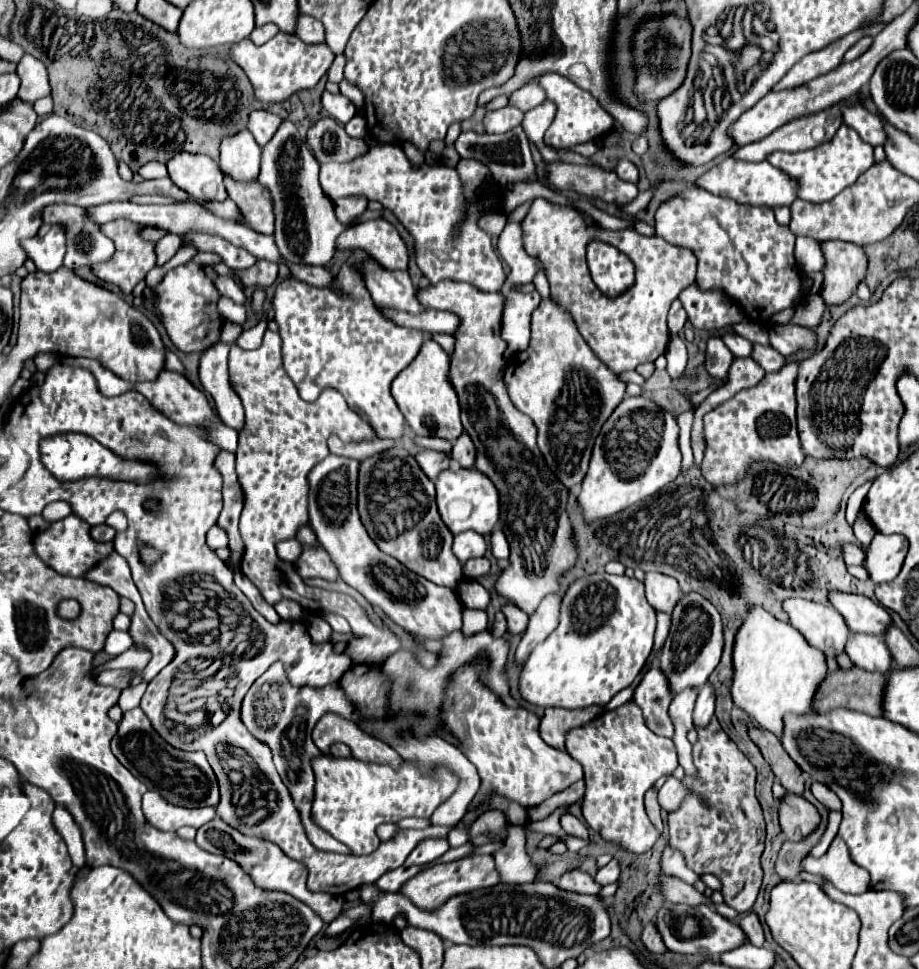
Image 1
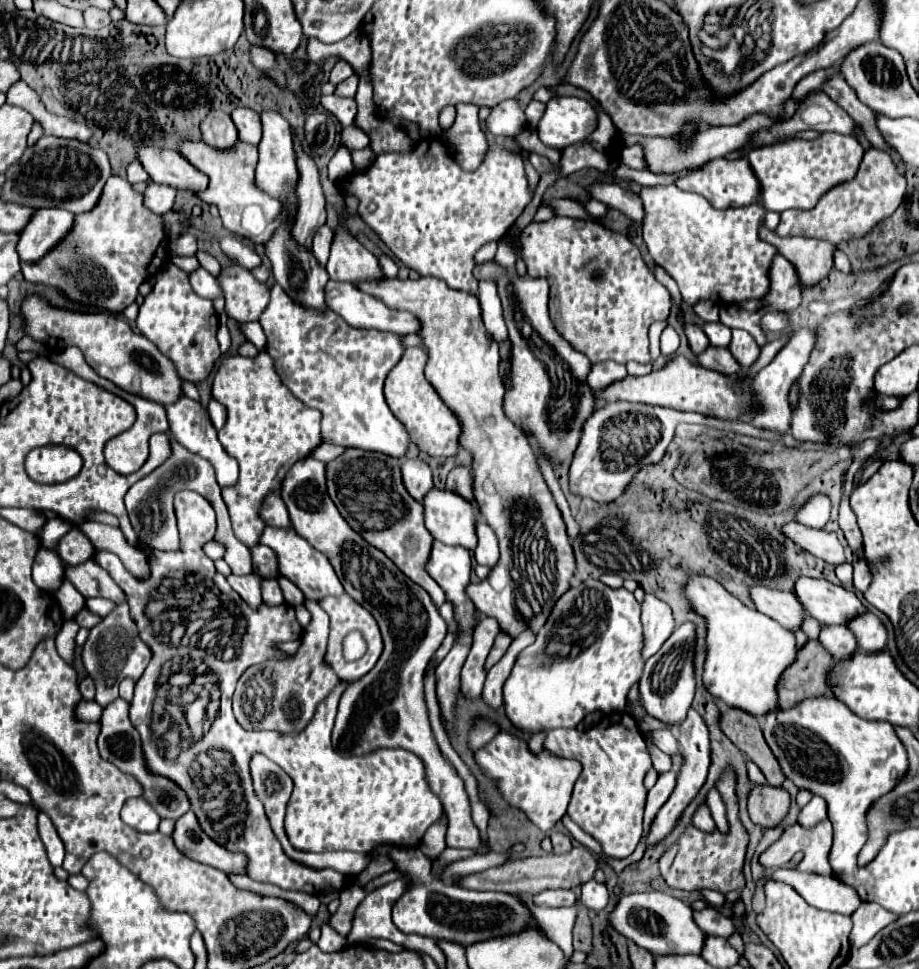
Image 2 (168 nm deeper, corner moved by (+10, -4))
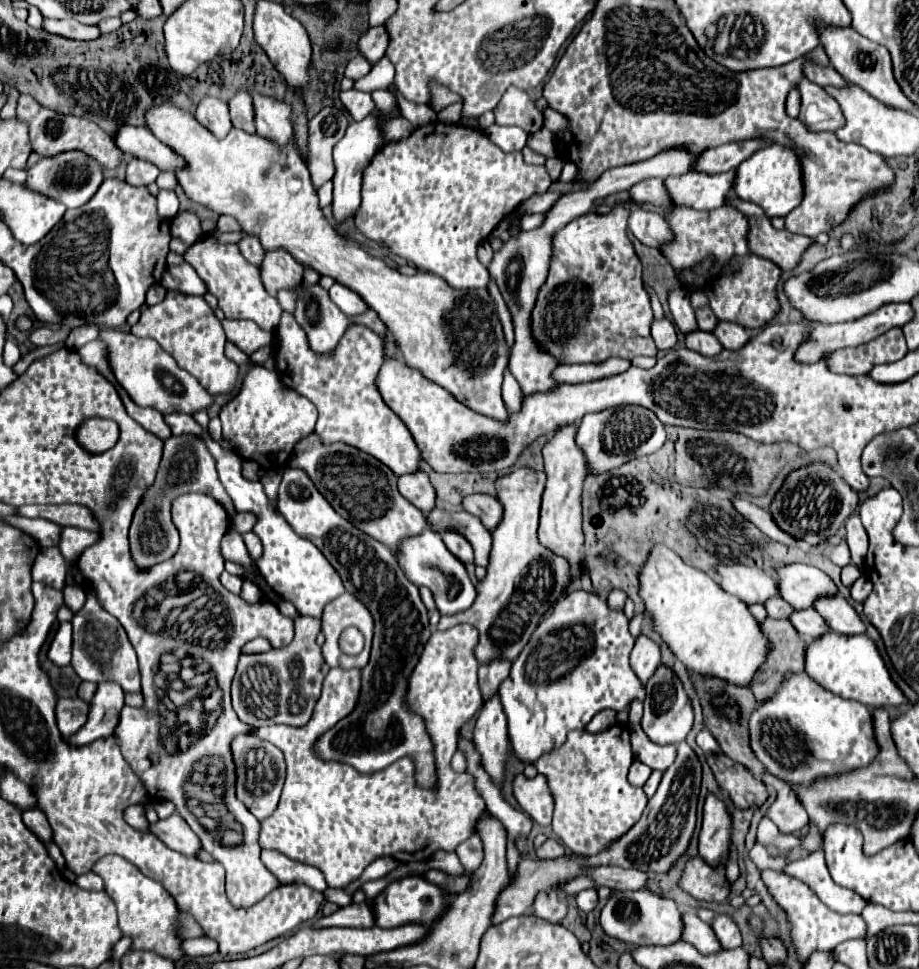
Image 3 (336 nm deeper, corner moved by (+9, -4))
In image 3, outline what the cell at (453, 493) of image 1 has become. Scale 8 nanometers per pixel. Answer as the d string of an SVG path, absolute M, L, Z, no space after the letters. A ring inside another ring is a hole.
M442 533L442 539L448 547L448 551L458 557L464 565L474 563L474 551L470 549L470 543L464 537L458 537L458 533Z

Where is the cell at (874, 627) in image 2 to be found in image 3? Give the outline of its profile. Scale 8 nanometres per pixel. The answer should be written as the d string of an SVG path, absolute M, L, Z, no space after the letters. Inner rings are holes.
M826 595L814 601L814 609L830 629L842 635L864 633L864 621L842 595Z

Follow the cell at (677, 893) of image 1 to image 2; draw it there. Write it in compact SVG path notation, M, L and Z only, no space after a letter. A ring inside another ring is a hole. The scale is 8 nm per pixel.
M705 907L703 911L693 911L695 923L707 933L707 935L721 935L721 937L729 937L735 927L731 923L729 917L721 915L715 907Z

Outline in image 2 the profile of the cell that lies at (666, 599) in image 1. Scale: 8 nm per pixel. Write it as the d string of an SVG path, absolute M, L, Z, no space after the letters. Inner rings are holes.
M647 593L641 603L641 623L645 633L643 659L649 659L661 649L661 645L669 639L669 635L675 629L671 607L659 597Z

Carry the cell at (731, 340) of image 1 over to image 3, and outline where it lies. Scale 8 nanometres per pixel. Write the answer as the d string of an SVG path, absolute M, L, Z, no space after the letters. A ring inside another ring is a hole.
M700 307L700 309L696 309L696 323L698 323L698 329L712 331L714 325L718 323L718 319L714 317L710 307Z

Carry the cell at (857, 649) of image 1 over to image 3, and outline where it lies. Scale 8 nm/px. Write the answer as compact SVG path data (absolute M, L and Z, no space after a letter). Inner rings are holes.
M794 609L788 617L788 621L794 625L794 629L798 631L800 639L810 643L812 637L820 637L822 633L830 631L826 629L826 623L818 617L818 613L814 613L814 609Z

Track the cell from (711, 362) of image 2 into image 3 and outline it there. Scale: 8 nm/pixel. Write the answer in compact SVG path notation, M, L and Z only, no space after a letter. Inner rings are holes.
M692 331L686 335L686 347L694 349L702 355L718 355L722 351L722 345L718 345L718 339L712 333L704 333L704 331Z

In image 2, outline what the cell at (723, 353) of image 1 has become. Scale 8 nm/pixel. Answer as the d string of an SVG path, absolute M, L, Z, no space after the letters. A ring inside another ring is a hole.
M687 325L685 327L685 333L687 333L687 339L689 339L689 347L691 347L691 351L695 355L701 355L709 347L709 339L703 333L703 329L699 329L695 325Z

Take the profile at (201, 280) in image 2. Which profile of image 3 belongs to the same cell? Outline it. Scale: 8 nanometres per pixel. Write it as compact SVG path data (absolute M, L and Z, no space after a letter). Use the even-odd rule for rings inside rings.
M188 263L168 267L162 275L162 287L166 287L168 291L178 291L186 295L204 295L206 293L202 279Z

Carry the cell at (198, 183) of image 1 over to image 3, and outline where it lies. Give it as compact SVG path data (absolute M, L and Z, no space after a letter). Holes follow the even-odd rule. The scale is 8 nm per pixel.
M122 125L116 131L114 141L122 149L122 153L138 157L138 159L146 159L158 165L160 171L176 171L184 165L182 159L168 145L156 139L148 127Z

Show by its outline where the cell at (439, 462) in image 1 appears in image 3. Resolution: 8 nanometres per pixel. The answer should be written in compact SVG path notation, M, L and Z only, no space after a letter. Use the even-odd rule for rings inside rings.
M424 471L406 475L398 479L398 491L404 499L408 499L416 509L420 509L424 515L434 507L436 491Z

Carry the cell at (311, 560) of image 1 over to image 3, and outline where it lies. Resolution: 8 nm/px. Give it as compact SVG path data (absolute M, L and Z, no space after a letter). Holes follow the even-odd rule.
M172 413L172 415L166 415L164 421L172 429L172 435L200 433L200 437L206 437L206 445L208 445L210 453L214 453L214 457L216 457L220 481L222 481L224 489L228 491L228 495L232 497L232 503L234 503L236 511L250 511L250 513L256 515L254 533L260 537L262 547L264 547L262 557L256 559L258 571L262 573L262 577L266 579L266 583L272 587L272 591L276 595L280 595L284 601L290 601L300 615L308 615L308 617L320 619L324 607L346 591L344 585L342 585L340 575L336 573L336 569L328 563L328 559L318 551L316 545L312 545L310 541L306 541L300 535L296 535L290 529L290 525L286 523L286 519L268 501L268 497L266 497L260 481L248 481L248 479L242 477L240 457L234 455L232 451L222 449L216 441L212 441L208 437L208 433L194 421L194 417L186 417L182 413Z

